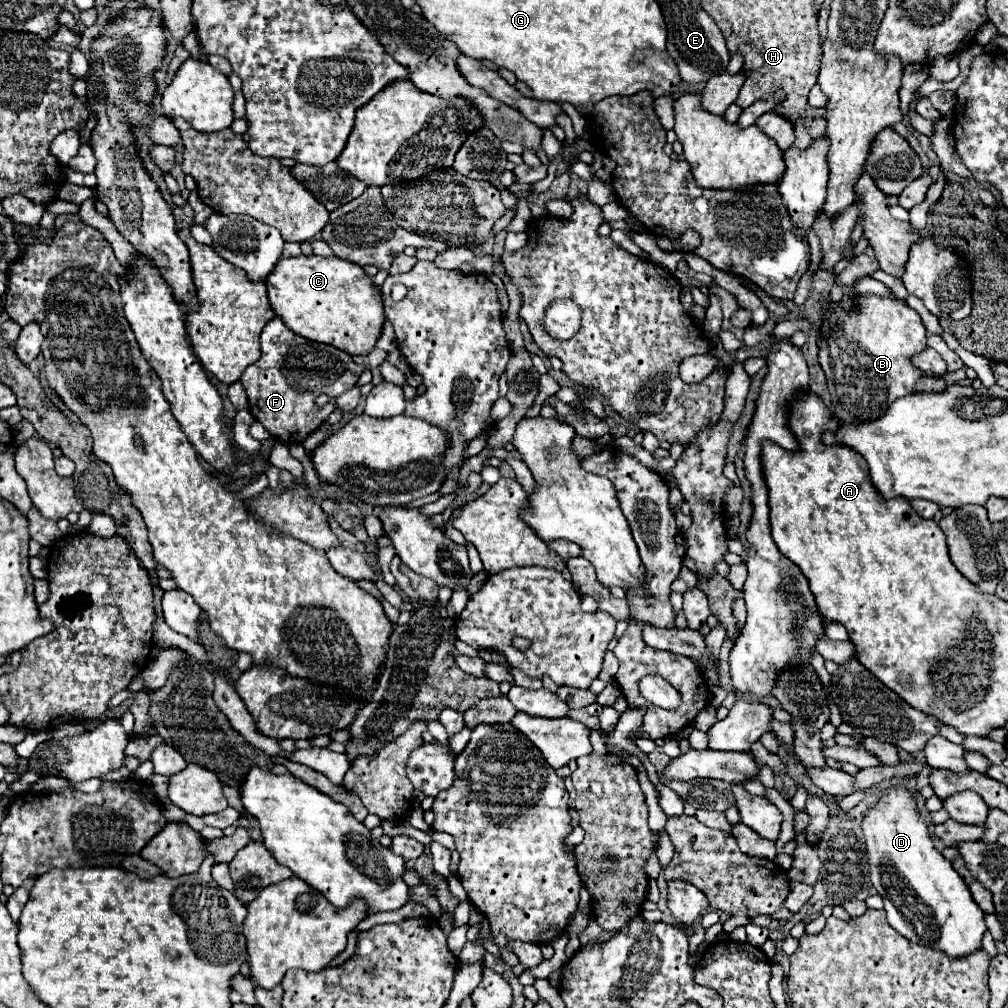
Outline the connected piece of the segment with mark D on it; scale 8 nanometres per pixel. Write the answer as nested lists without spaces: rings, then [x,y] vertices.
[[[890,786],[888,790],[882,792],[880,800],[864,812],[860,828],[866,838],[870,880],[876,892],[884,896],[884,910],[888,916],[888,924],[910,942],[942,950],[952,958],[964,958],[976,952],[980,948],[982,934],[986,932],[984,912],[980,912],[980,908],[972,900],[972,894],[964,884],[962,876],[934,848],[930,828],[918,814],[914,794],[906,786]]]

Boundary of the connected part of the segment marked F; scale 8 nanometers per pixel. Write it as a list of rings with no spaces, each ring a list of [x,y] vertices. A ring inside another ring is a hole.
[[[278,316],[264,326],[260,340],[260,360],[248,366],[240,378],[248,394],[252,410],[250,414],[282,444],[300,444],[308,434],[322,426],[334,410],[332,402],[318,408],[316,398],[320,394],[336,398],[338,394],[344,394],[346,390],[354,388],[362,374],[362,368],[352,360],[350,354],[334,346],[318,344],[294,334],[284,326],[284,322]]]

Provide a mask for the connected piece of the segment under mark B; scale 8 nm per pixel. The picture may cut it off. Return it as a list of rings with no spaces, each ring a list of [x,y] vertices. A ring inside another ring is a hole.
[[[816,286],[810,296],[822,306],[822,318],[820,318],[820,342],[818,342],[818,360],[822,370],[826,372],[828,390],[832,396],[832,406],[840,422],[870,422],[880,418],[888,406],[908,396],[914,390],[914,384],[922,376],[918,368],[912,366],[910,358],[912,354],[926,348],[926,328],[918,316],[916,310],[912,310],[904,300],[898,300],[894,294],[876,296],[876,294],[856,294],[854,308],[846,314],[846,310],[830,300],[828,288]]]

